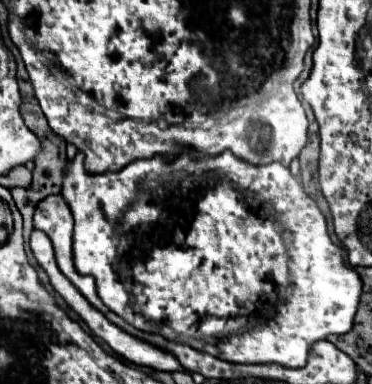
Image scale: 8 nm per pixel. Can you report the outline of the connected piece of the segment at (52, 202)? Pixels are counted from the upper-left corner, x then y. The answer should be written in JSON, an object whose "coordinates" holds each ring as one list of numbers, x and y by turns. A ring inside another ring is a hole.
{"coordinates":[[58,194,58,196,48,196,48,198,44,198,38,206,36,206,36,214,34,214,34,226,38,228,38,230,42,230,42,232,46,232,48,236,50,236,50,240,52,240,52,244,54,244,54,252,56,252,56,260,58,260,58,266,60,266,60,270,62,270,62,274,86,296,86,300,94,306,94,308,98,308,108,320,112,320,116,326,120,326,122,330,126,330,128,332,128,328,130,328,130,324,126,322,126,320,122,320,122,318,118,318,118,314,110,314,110,310,106,310,106,306,104,306,104,302,98,298,98,292,96,292,96,282,94,282,94,278,90,278,90,276,82,276,82,274,78,274,78,270,74,268,74,258,72,258,72,226,74,226,74,220,72,220,72,212,70,212,70,208,66,206,66,200]]}

